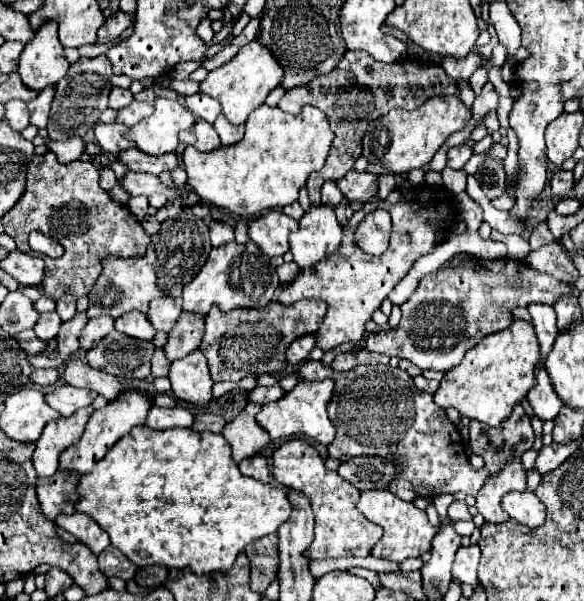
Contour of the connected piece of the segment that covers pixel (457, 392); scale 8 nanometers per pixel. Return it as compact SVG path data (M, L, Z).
M514 319L508 329L484 337L480 345L466 353L464 361L456 369L444 373L444 379L434 393L434 401L440 405L440 409L454 407L468 419L498 427L504 419L508 419L512 407L520 403L534 385L534 367L538 359L540 345L534 327L524 319Z

